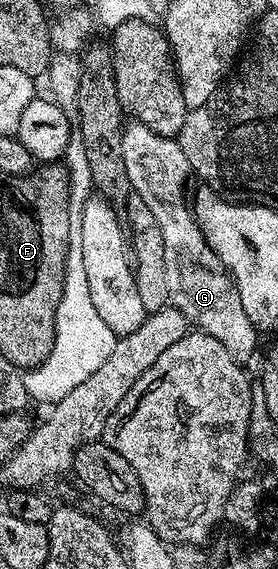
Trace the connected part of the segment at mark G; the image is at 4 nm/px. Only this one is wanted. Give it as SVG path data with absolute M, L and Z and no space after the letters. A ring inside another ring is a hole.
M140 122L124 125L121 145L130 189L147 202L151 214L155 214L155 222L159 222L159 234L163 234L163 266L167 269L169 304L178 308L194 329L219 338L237 361L245 362L257 348L259 332L243 310L233 277L222 268L193 218L187 192L185 196L185 183L189 176L191 180L187 154L183 154L174 137L155 134L155 130Z

